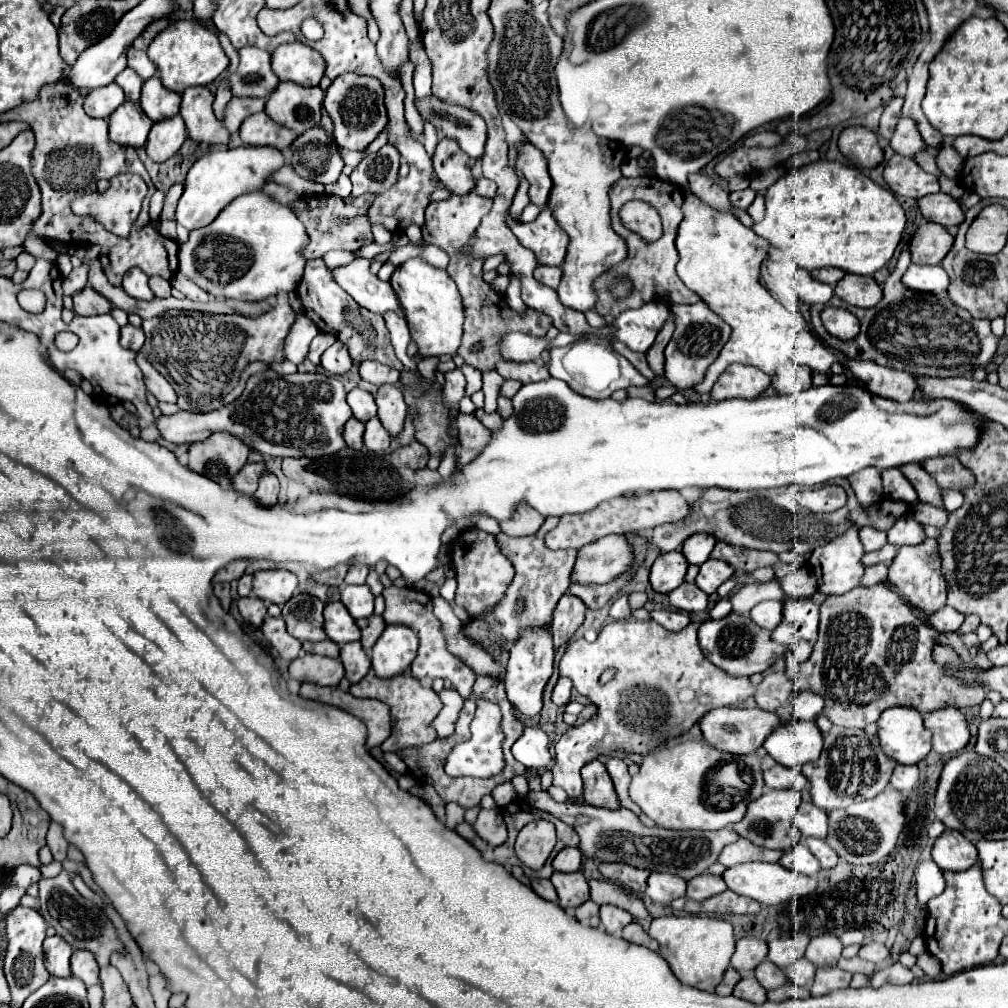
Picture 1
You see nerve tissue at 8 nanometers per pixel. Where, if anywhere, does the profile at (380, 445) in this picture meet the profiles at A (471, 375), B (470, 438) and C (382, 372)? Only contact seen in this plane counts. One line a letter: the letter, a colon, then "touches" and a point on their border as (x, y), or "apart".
A: apart
B: apart
C: apart

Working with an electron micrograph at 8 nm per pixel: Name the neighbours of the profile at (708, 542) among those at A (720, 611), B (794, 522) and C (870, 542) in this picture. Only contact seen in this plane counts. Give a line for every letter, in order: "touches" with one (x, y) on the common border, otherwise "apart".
A: apart
B: touches (700, 532)
C: apart

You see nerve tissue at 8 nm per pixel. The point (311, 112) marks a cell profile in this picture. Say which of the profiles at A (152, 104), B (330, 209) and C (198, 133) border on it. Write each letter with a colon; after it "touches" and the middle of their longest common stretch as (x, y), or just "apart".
A: apart
B: apart
C: apart

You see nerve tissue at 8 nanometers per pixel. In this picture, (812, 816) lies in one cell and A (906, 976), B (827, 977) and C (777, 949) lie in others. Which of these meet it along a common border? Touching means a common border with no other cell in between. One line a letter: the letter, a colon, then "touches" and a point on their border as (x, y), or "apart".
A: apart
B: apart
C: apart

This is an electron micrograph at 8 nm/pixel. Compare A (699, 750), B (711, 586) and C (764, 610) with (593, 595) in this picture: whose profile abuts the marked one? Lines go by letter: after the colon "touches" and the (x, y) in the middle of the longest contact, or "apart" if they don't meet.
A: apart
B: apart
C: apart

